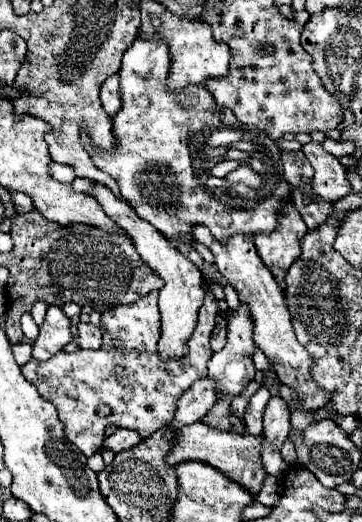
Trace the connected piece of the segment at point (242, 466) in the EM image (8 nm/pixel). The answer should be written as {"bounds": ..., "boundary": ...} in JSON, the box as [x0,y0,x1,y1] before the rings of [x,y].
{"bounds":[165,422,267,494],"boundary":[[[193,422],[189,426],[183,426],[175,434],[175,444],[171,452],[165,456],[165,462],[169,466],[187,462],[187,460],[197,460],[211,464],[219,472],[223,472],[227,478],[243,486],[247,492],[257,494],[261,490],[263,478],[267,476],[265,468],[261,466],[261,436],[251,436],[251,434],[233,434],[233,432],[221,432],[215,428],[209,428],[207,424]]]}

